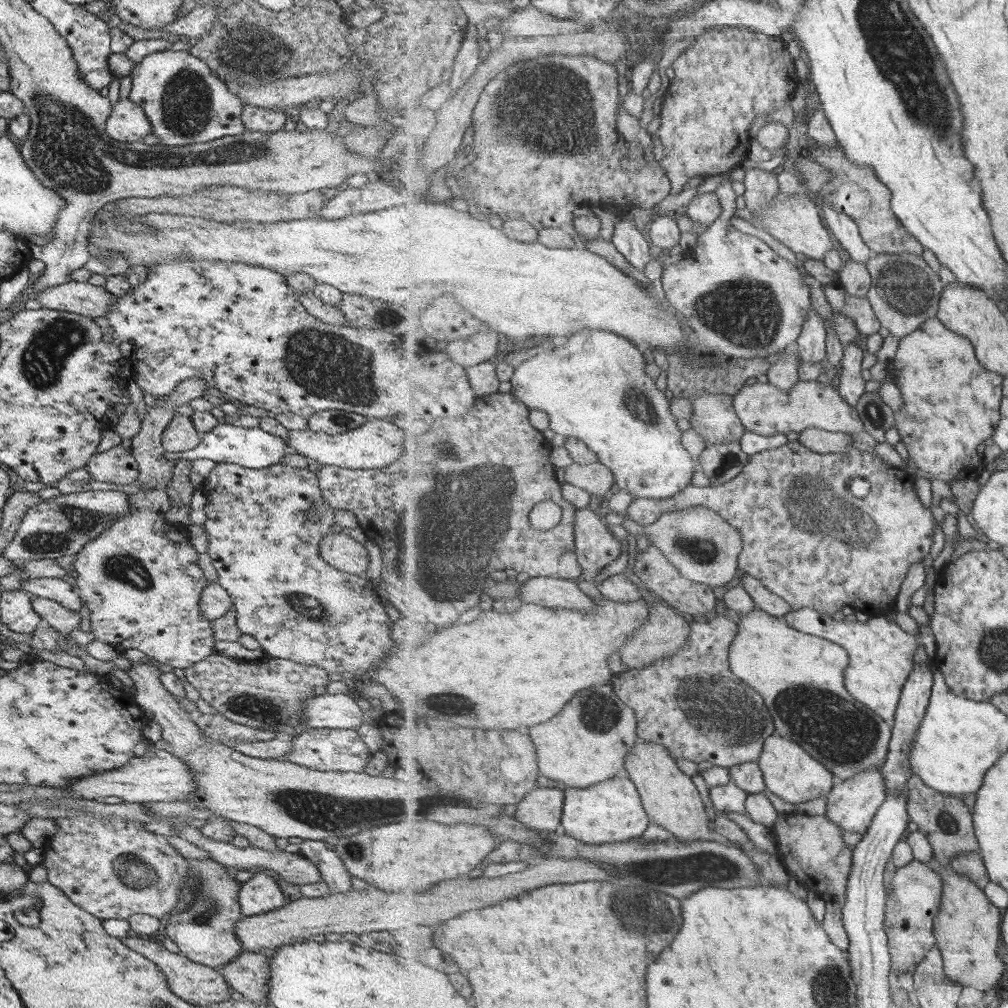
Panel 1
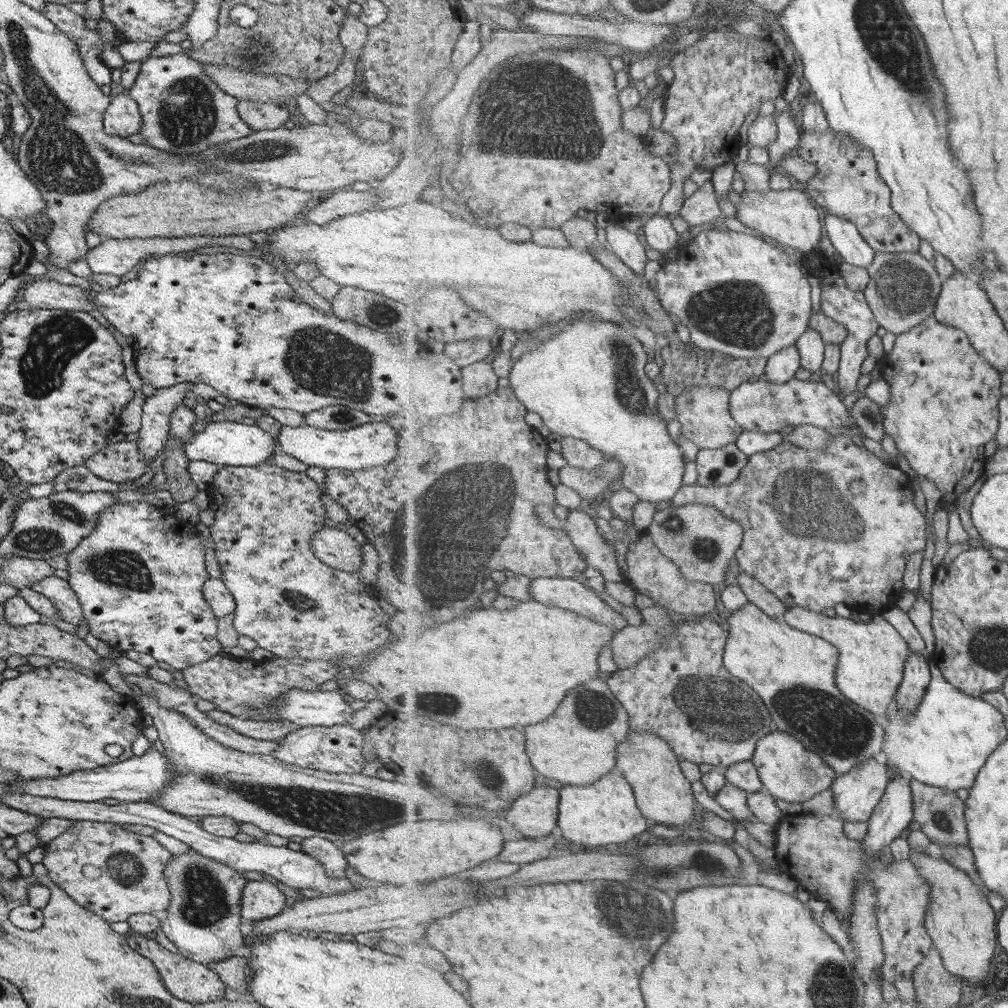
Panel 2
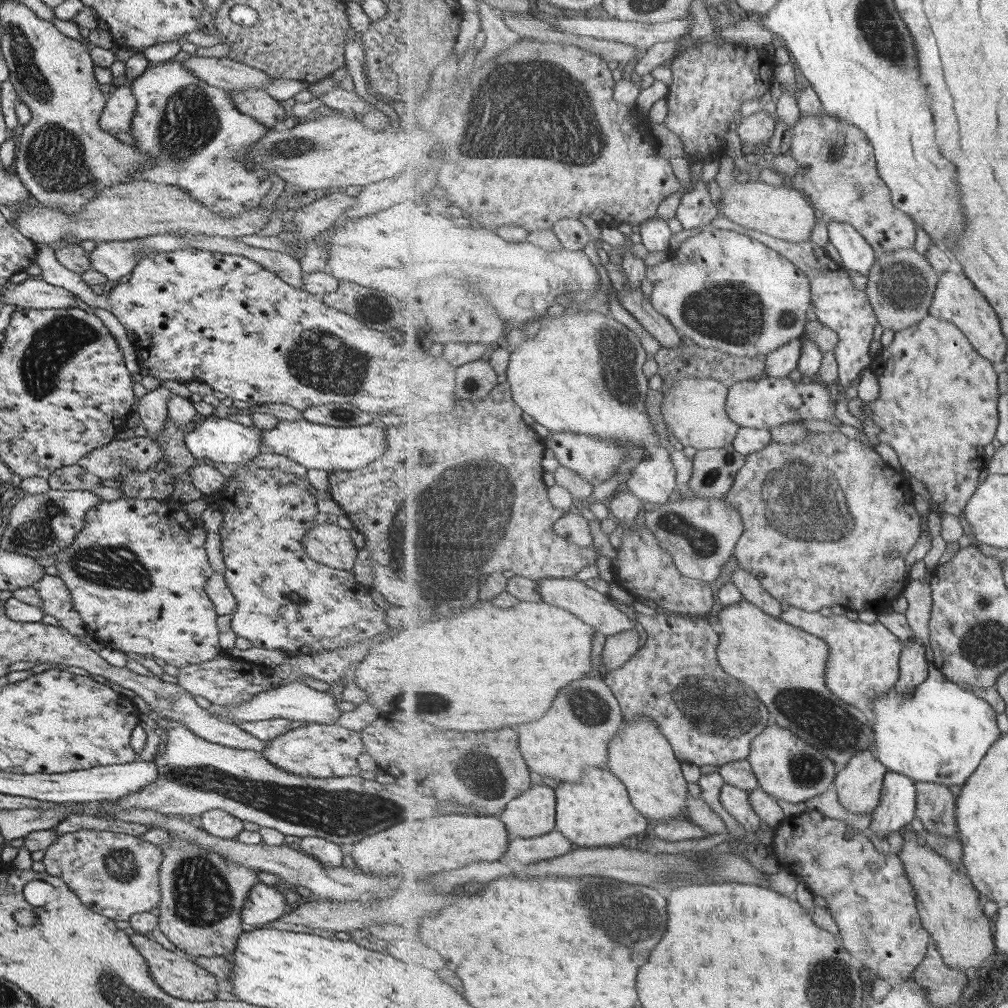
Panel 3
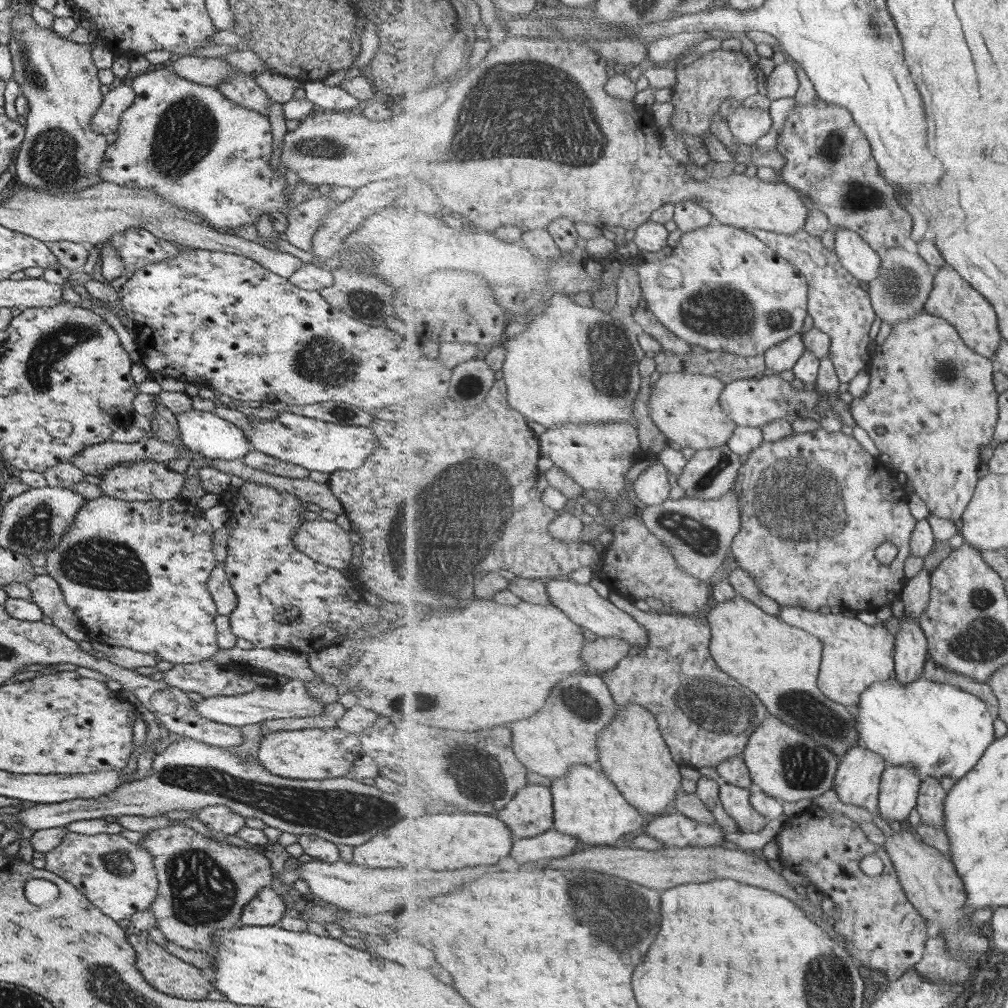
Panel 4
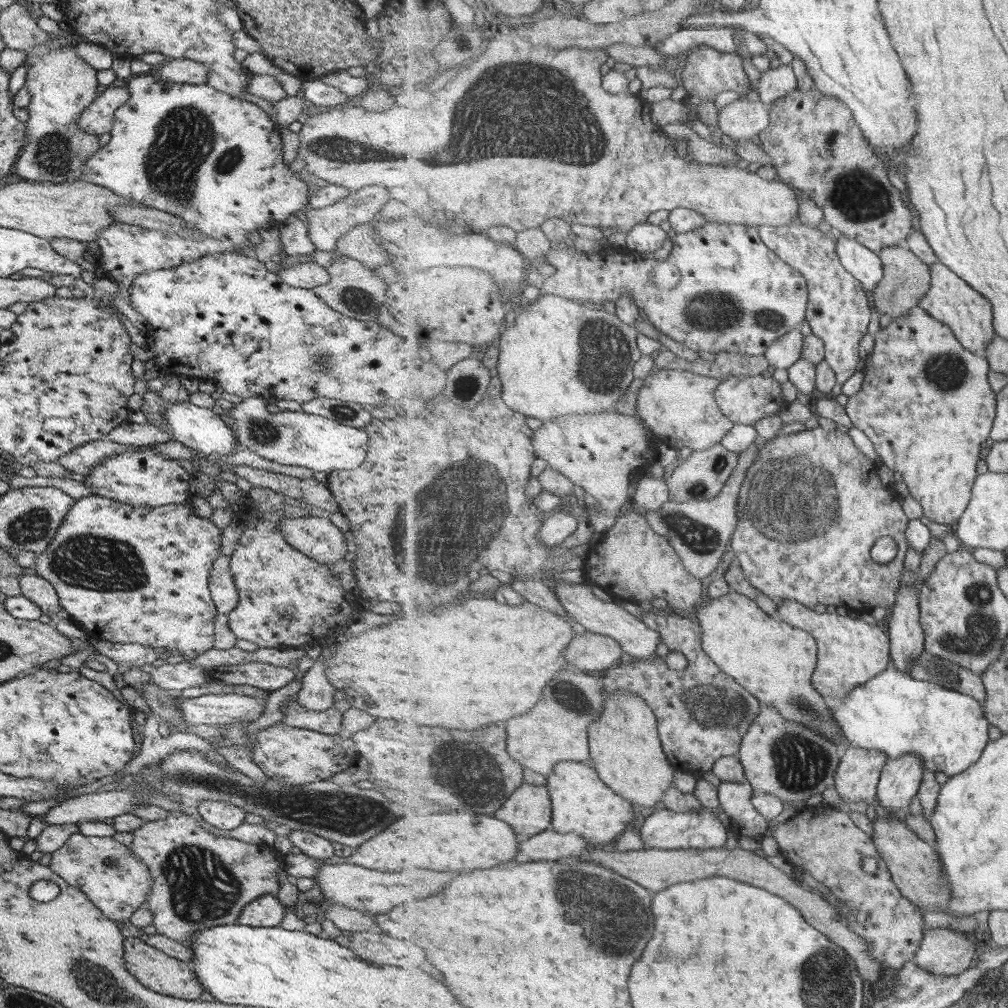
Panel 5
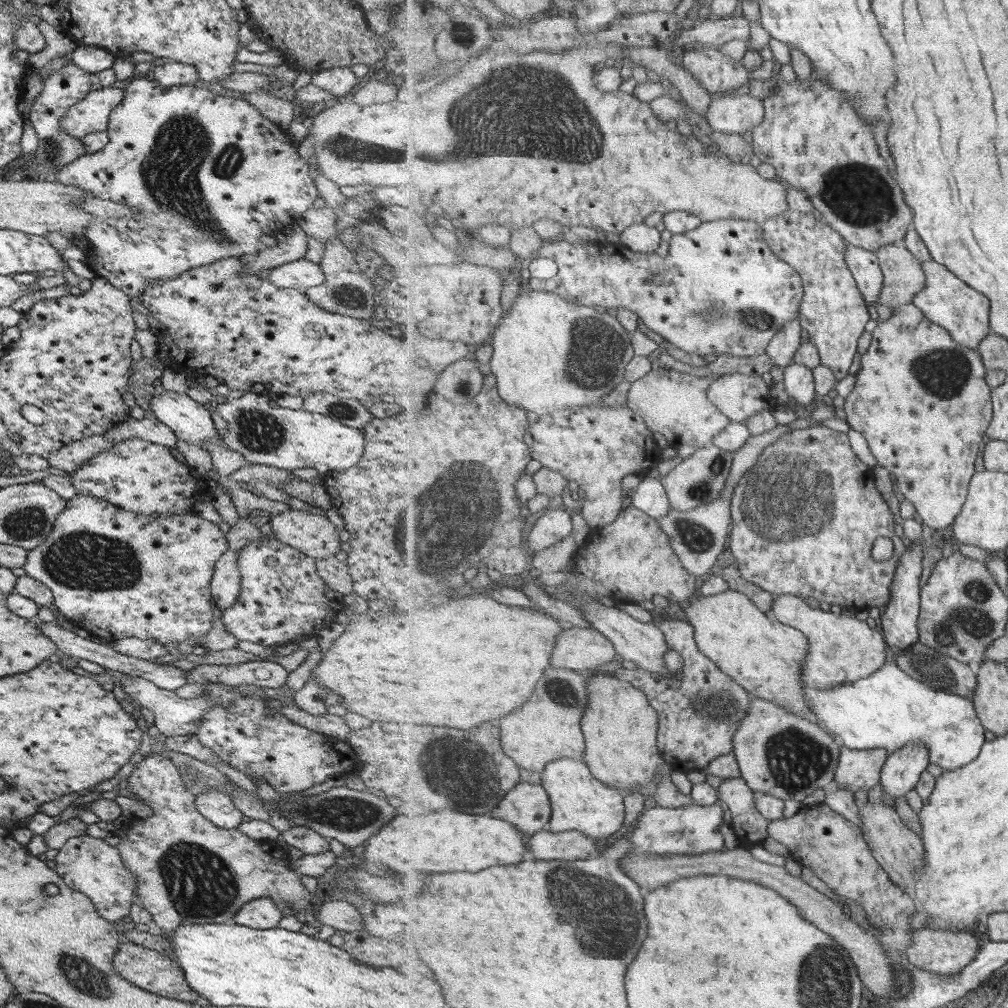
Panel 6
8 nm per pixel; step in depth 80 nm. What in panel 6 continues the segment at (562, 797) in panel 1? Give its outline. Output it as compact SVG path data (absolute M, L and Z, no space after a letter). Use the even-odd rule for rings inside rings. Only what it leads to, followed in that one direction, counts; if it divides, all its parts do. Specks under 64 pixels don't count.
M519 783L498 803L491 816L512 822L530 838L549 824L551 797L542 784Z

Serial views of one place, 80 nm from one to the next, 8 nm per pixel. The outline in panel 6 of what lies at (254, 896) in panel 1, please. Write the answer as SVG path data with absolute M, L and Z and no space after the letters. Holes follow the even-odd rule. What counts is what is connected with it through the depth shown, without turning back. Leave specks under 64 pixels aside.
M260 898L246 902L233 915L231 922L252 929L263 930L277 927L281 911L270 898Z

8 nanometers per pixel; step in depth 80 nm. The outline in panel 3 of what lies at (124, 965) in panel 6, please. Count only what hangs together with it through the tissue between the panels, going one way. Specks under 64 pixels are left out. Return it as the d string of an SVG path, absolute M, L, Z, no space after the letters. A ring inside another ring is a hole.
M128 931L128 938L131 946L145 960L145 966L149 970L149 976L153 978L156 985L164 990L169 996L188 1002L206 1002L215 999L217 992L217 980L209 972L206 972L197 963L188 961L179 955L178 952L169 952L154 942L146 934Z

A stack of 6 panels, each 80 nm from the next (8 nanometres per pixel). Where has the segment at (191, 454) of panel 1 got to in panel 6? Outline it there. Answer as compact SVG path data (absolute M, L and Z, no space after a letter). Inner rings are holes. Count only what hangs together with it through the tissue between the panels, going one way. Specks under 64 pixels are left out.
M154 387L155 395L150 398L149 404L153 416L168 426L176 436L176 440L184 440L189 444L205 448L211 442L221 444L220 434L213 427L211 416L203 405L193 401L186 394L175 394L161 387Z

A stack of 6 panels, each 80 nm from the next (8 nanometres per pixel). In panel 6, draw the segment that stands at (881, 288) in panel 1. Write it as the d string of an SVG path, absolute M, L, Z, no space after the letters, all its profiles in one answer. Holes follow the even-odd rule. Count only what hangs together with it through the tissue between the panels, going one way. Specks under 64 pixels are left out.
M901 242L885 244L875 253L883 272L883 288L878 302L892 310L913 303L917 293L927 284L922 263Z

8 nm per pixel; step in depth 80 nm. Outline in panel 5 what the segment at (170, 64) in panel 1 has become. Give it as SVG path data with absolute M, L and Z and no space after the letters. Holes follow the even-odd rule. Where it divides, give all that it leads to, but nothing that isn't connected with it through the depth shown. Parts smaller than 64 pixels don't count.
M139 74L137 77L134 77L128 82L126 89L128 90L129 98L126 100L126 104L122 104L113 113L113 121L111 122L111 129L108 133L110 135L110 141L104 144L98 152L90 156L82 164L82 178L80 180L104 186L112 193L130 201L135 201L136 204L143 204L143 206L159 209L160 211L165 211L170 215L176 216L184 225L188 226L188 230L193 236L199 235L200 238L193 240L192 237L175 236L173 232L163 234L157 230L142 228L136 226L134 222L125 224L114 221L113 224L98 232L96 236L95 244L99 246L99 250L101 251L97 275L101 275L114 283L119 282L119 284L123 284L128 289L132 280L137 275L143 274L143 272L149 272L149 270L169 270L173 266L181 266L181 263L194 261L195 259L201 258L201 255L209 253L239 252L241 247L247 248L251 244L246 239L248 232L251 232L251 230L257 231L265 223L279 226L290 214L299 210L303 205L307 205L307 185L299 179L298 175L289 171L287 164L283 165L278 127L270 121L266 113L257 107L257 105L219 92L206 84L167 83L156 75L152 76L149 74Z

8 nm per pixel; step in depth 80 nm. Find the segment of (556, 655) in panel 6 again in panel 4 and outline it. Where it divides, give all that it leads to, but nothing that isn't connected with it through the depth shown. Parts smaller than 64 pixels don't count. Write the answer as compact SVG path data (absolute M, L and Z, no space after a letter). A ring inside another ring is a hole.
M597 636L594 641L586 641L582 658L588 673L604 673L617 668L629 656L632 644L621 637Z

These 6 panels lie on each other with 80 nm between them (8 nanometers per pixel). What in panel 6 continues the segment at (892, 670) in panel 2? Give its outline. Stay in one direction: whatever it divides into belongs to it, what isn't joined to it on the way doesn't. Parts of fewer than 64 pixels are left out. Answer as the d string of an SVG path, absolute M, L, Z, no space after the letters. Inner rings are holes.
M781 594L775 597L772 616L786 625L802 630L809 639L810 651L804 662L803 680L807 688L829 690L846 682L857 682L869 678L886 665L890 650L881 632L871 628L866 621L842 614L823 612L811 608L805 599L795 594Z

